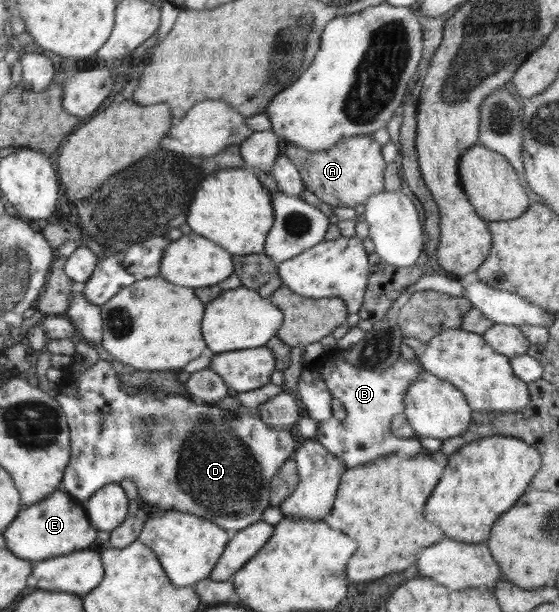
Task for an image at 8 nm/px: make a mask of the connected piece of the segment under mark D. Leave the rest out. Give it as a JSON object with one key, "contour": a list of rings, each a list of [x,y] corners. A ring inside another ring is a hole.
{"contour":[[[76,356],[76,357],[75,357],[75,358],[74,358],[74,357],[73,357],[73,361],[72,361],[72,363],[70,363],[70,364],[69,364],[69,365],[68,365],[68,366],[66,366],[66,368],[65,368],[65,375],[66,375],[66,376],[67,376],[67,379],[66,379],[66,381],[65,381],[65,382],[64,382],[64,383],[62,383],[62,384],[60,384],[60,386],[59,386],[59,387],[61,387],[61,386],[62,386],[62,385],[63,385],[63,384],[68,384],[68,383],[70,383],[70,382],[72,382],[72,383],[74,383],[74,384],[75,384],[75,385],[76,385],[76,392],[78,392],[78,395],[77,395],[77,396],[67,396],[67,395],[66,395],[66,394],[64,394],[64,393],[61,393],[61,392],[60,392],[60,393],[59,393],[59,394],[58,394],[58,395],[57,395],[57,396],[56,396],[56,400],[59,400],[59,403],[60,403],[60,406],[61,406],[61,407],[62,407],[62,408],[63,408],[63,411],[64,411],[64,414],[66,414],[66,418],[68,418],[68,426],[69,426],[69,429],[70,429],[70,440],[71,440],[71,448],[70,448],[70,461],[69,461],[69,463],[68,463],[68,466],[66,466],[66,468],[65,468],[65,469],[64,469],[64,472],[63,472],[63,479],[62,479],[62,490],[64,490],[64,491],[66,491],[66,492],[68,492],[68,494],[71,494],[71,495],[72,495],[72,496],[75,496],[75,497],[76,497],[76,498],[77,498],[77,499],[78,499],[78,500],[81,500],[81,501],[82,501],[82,502],[86,502],[86,501],[87,501],[87,500],[88,500],[88,499],[90,499],[90,498],[91,498],[91,496],[92,496],[92,495],[94,495],[94,494],[95,494],[95,492],[96,492],[96,491],[99,491],[99,490],[100,490],[100,488],[102,488],[102,487],[106,487],[106,486],[107,486],[107,484],[110,484],[110,483],[120,483],[120,481],[121,481],[121,480],[124,480],[124,478],[129,478],[129,479],[130,479],[130,480],[132,480],[132,482],[134,482],[134,484],[136,484],[136,486],[137,486],[137,490],[138,490],[138,492],[139,492],[139,497],[138,497],[138,498],[140,498],[140,499],[139,499],[139,500],[140,500],[140,501],[141,501],[141,502],[144,502],[144,503],[145,503],[145,504],[148,504],[148,506],[151,506],[151,508],[152,508],[152,510],[153,510],[153,512],[152,512],[152,513],[151,513],[151,515],[150,515],[150,516],[149,516],[149,517],[148,517],[148,519],[147,519],[147,521],[146,521],[146,522],[145,522],[145,523],[144,523],[144,526],[143,526],[143,529],[142,529],[142,530],[141,530],[141,533],[140,533],[140,534],[139,534],[139,541],[140,541],[140,542],[143,542],[143,543],[144,543],[144,544],[145,544],[145,545],[148,545],[148,548],[151,548],[151,549],[152,549],[152,550],[153,550],[153,551],[154,551],[154,554],[155,554],[155,555],[156,555],[156,556],[157,556],[157,557],[158,557],[158,560],[159,560],[159,561],[160,561],[160,564],[161,564],[161,565],[162,565],[162,568],[163,568],[163,569],[164,569],[164,572],[165,572],[165,573],[166,573],[166,574],[167,574],[167,575],[168,575],[168,578],[169,578],[169,579],[170,579],[170,582],[171,582],[171,583],[172,583],[172,584],[173,584],[173,585],[174,585],[174,586],[176,586],[176,587],[182,587],[182,586],[191,586],[191,585],[193,585],[193,584],[194,584],[194,583],[195,583],[195,582],[198,582],[198,581],[200,581],[200,580],[204,580],[204,579],[205,579],[205,578],[209,578],[209,576],[210,576],[210,573],[211,573],[211,572],[212,572],[212,569],[213,569],[213,568],[214,568],[214,567],[215,567],[215,566],[216,566],[216,563],[217,563],[217,562],[218,562],[218,559],[219,559],[219,558],[220,558],[220,556],[222,556],[222,553],[223,553],[223,552],[224,552],[224,549],[225,549],[225,548],[226,548],[226,545],[227,545],[227,544],[228,544],[228,541],[229,541],[229,540],[230,540],[230,539],[231,539],[231,537],[232,537],[232,536],[234,536],[234,535],[235,535],[235,534],[236,534],[236,533],[237,533],[237,532],[238,532],[238,531],[239,531],[239,530],[242,530],[242,529],[243,529],[243,528],[246,528],[246,527],[248,527],[248,526],[250,526],[250,524],[254,524],[254,523],[255,523],[255,522],[258,522],[258,521],[260,521],[260,520],[262,520],[262,519],[261,519],[261,518],[262,518],[262,513],[263,513],[263,512],[264,512],[264,510],[266,510],[266,508],[268,508],[268,507],[270,507],[270,506],[271,506],[271,504],[270,504],[270,501],[269,501],[269,498],[270,498],[270,480],[272,480],[272,477],[273,477],[273,476],[274,476],[274,475],[275,475],[275,474],[276,474],[276,473],[277,473],[277,472],[278,472],[278,469],[279,469],[279,468],[280,468],[280,467],[281,467],[281,466],[282,466],[282,465],[283,465],[283,464],[284,464],[284,463],[285,463],[285,462],[286,462],[286,461],[288,461],[288,460],[289,460],[289,459],[291,459],[291,458],[292,458],[292,457],[293,457],[293,455],[294,455],[294,454],[295,454],[295,451],[296,451],[296,450],[297,450],[297,447],[298,447],[298,442],[297,442],[297,440],[296,440],[296,436],[295,436],[295,435],[294,435],[294,434],[293,434],[293,431],[292,431],[292,429],[291,429],[291,428],[288,428],[288,429],[280,429],[280,428],[276,428],[276,427],[271,427],[271,426],[268,426],[268,425],[267,425],[267,424],[264,424],[264,423],[263,423],[263,422],[262,422],[262,421],[261,421],[261,419],[260,419],[260,418],[259,418],[259,415],[258,415],[258,414],[257,414],[257,413],[256,413],[256,411],[255,411],[255,409],[251,409],[251,408],[248,408],[248,407],[244,407],[244,406],[240,406],[240,407],[239,407],[239,408],[237,408],[237,409],[236,409],[236,410],[232,410],[232,411],[230,411],[230,410],[227,410],[227,409],[223,409],[223,408],[222,408],[222,407],[217,407],[217,406],[216,406],[216,405],[212,405],[212,404],[208,404],[208,403],[205,403],[205,402],[204,402],[204,401],[202,401],[202,400],[197,400],[197,399],[189,399],[189,398],[188,398],[188,397],[185,397],[185,396],[184,396],[184,395],[166,395],[166,394],[162,394],[162,395],[158,395],[158,394],[157,394],[157,391],[156,391],[156,390],[154,390],[154,388],[148,388],[148,386],[145,386],[145,387],[144,387],[144,388],[142,388],[142,389],[141,389],[141,388],[138,388],[138,390],[132,390],[132,391],[128,391],[128,386],[126,386],[126,384],[122,384],[122,382],[120,382],[120,379],[119,379],[119,376],[118,376],[118,375],[117,375],[117,372],[116,372],[116,371],[115,371],[115,370],[114,370],[114,369],[113,369],[113,366],[112,366],[112,364],[111,364],[111,362],[110,362],[110,361],[106,361],[106,360],[103,360],[103,359],[101,359],[101,358],[100,358],[100,359],[99,359],[99,361],[97,361],[97,362],[96,362],[96,363],[95,363],[95,364],[94,364],[94,365],[92,365],[92,366],[90,366],[90,367],[89,367],[89,368],[87,368],[87,369],[85,369],[85,370],[84,370],[84,371],[82,371],[82,372],[81,372],[81,373],[80,373],[80,374],[79,374],[79,375],[76,375],[76,377],[74,377],[74,374],[73,374],[73,371],[72,371],[72,364],[73,364],[73,363],[74,363],[74,362],[82,362],[82,361],[83,361],[83,360],[82,360],[82,358],[79,358],[79,357],[78,357],[78,356]]]}

